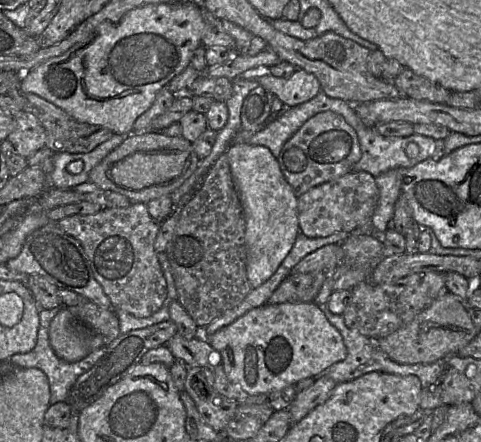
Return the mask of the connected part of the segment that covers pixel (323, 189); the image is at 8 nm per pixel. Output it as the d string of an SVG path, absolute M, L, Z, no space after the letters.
M350 171L331 181L312 187L298 197L299 230L309 238L334 233L352 233L371 221L379 201L375 178L368 172Z

